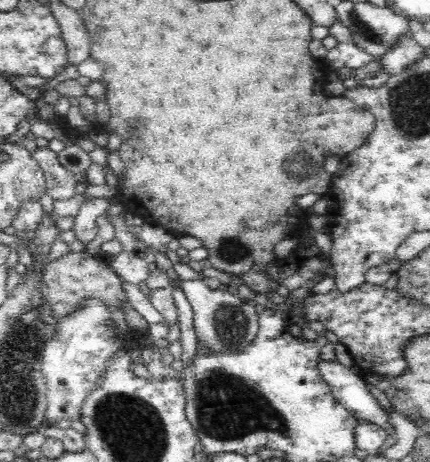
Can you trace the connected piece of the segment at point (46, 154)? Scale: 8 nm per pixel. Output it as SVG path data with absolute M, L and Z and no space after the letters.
M38 148L31 156L45 174L47 194L53 200L68 200L76 194L78 181L74 173L58 161L58 154L49 148Z

